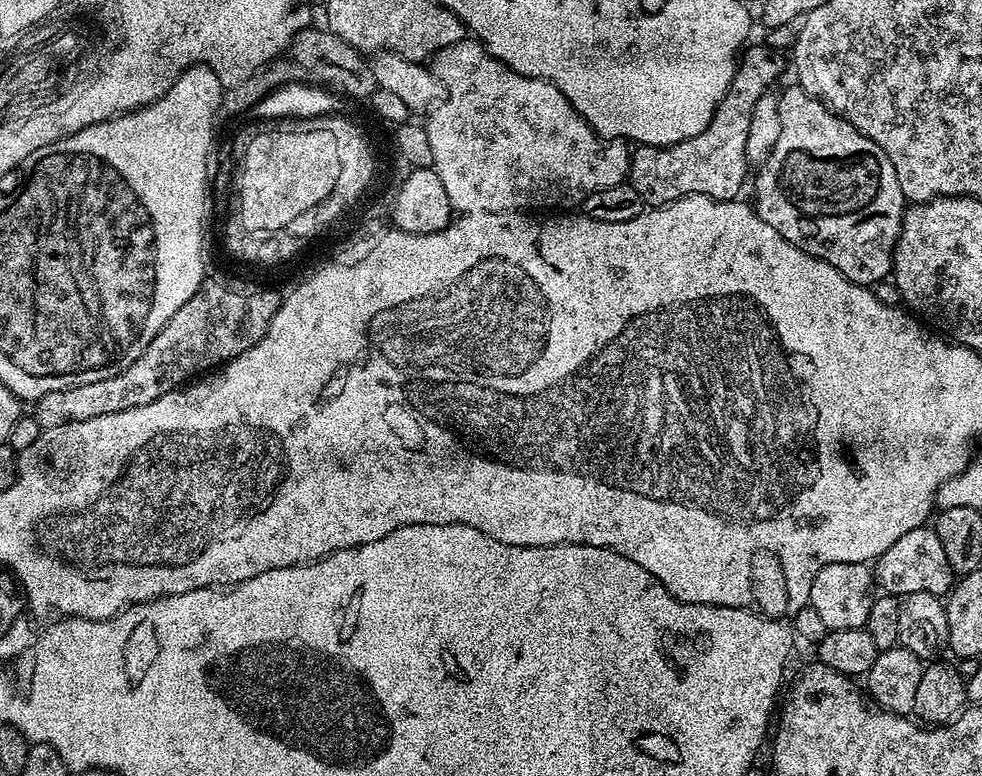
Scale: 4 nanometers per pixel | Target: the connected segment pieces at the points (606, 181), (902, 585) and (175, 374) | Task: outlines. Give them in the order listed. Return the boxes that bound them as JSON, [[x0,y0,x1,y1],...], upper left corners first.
[[426,38,630,213],[874,526,954,598],[34,278,281,429]]

